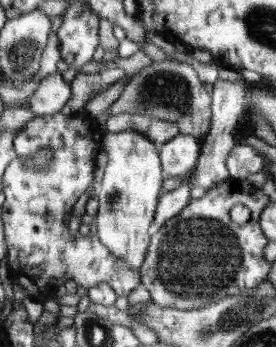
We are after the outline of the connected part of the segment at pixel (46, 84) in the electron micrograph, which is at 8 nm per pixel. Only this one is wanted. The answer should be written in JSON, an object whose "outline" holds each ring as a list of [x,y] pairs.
{"outline":[[[60,71],[48,74],[42,78],[38,88],[32,94],[30,110],[35,117],[61,113],[62,108],[72,98],[71,84],[65,82]]]}

